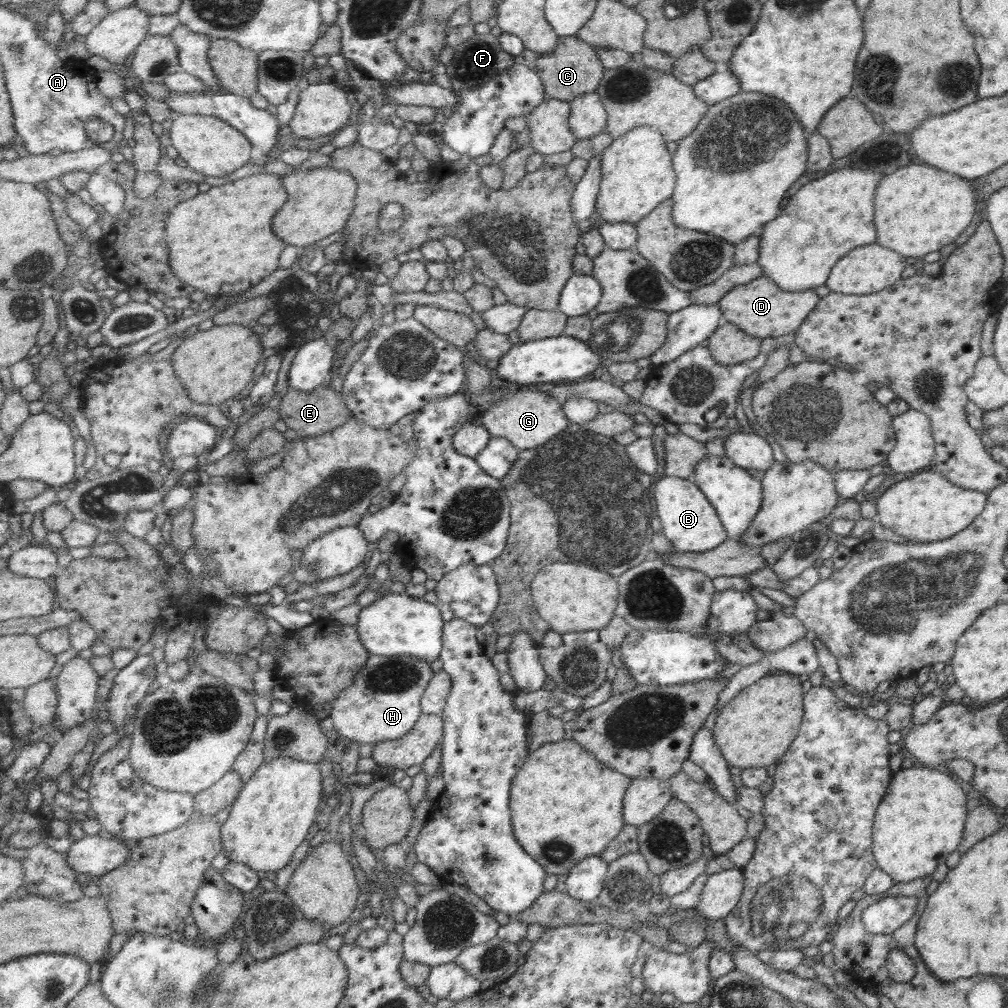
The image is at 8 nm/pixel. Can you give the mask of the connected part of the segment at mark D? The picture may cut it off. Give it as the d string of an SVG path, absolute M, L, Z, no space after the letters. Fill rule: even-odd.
M758 277L743 285L736 285L717 303L723 314L723 320L738 325L750 336L758 336L763 340L788 333L794 333L803 323L809 312L819 301L814 289L800 292L782 290L771 278Z

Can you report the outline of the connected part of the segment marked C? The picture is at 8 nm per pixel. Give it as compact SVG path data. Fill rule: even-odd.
M577 34L562 36L559 46L552 52L538 55L537 71L545 81L546 94L550 98L572 102L582 94L597 92L605 79L607 67L602 62L597 47L588 44Z

